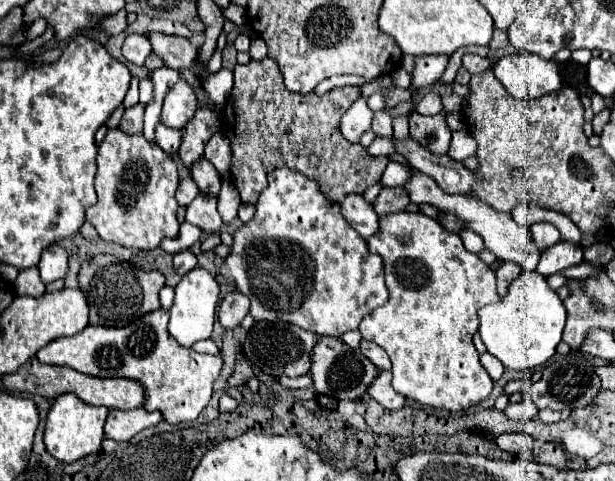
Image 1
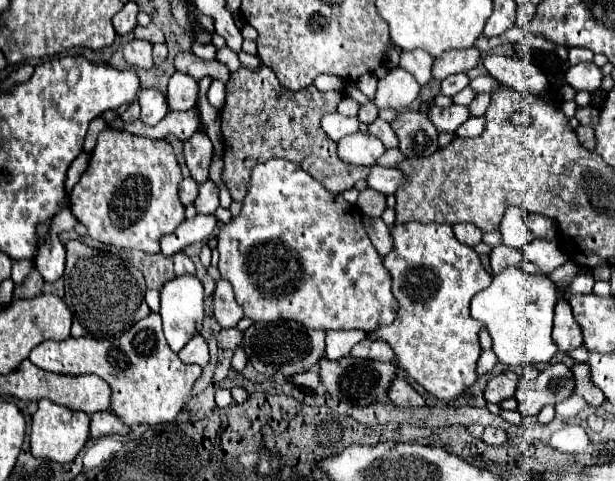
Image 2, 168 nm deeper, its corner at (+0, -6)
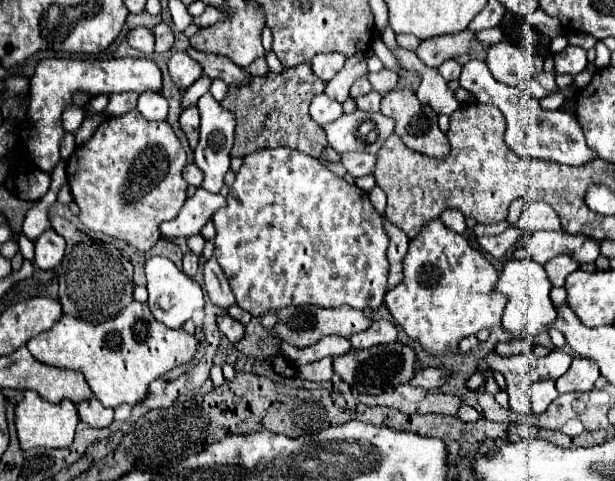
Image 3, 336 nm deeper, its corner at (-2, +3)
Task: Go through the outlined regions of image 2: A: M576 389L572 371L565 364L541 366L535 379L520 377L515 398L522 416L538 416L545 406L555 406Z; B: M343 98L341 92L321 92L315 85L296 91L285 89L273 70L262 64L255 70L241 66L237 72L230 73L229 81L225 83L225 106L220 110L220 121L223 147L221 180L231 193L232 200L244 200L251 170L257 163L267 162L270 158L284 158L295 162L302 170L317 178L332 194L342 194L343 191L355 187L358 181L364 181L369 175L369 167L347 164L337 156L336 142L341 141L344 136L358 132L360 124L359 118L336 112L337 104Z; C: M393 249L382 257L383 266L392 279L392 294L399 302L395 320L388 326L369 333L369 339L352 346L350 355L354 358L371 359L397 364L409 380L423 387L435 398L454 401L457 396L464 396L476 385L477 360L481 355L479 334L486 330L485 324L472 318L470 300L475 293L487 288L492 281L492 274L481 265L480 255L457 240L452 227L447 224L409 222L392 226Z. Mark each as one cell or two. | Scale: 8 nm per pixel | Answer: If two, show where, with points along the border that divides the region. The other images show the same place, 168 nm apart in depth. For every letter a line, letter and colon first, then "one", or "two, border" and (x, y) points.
A: one
B: two, border (335, 111), (326, 113), (319, 121), (322, 132), (335, 142)
C: two, border (369, 339), (376, 338), (384, 341), (392, 349), (394, 360)

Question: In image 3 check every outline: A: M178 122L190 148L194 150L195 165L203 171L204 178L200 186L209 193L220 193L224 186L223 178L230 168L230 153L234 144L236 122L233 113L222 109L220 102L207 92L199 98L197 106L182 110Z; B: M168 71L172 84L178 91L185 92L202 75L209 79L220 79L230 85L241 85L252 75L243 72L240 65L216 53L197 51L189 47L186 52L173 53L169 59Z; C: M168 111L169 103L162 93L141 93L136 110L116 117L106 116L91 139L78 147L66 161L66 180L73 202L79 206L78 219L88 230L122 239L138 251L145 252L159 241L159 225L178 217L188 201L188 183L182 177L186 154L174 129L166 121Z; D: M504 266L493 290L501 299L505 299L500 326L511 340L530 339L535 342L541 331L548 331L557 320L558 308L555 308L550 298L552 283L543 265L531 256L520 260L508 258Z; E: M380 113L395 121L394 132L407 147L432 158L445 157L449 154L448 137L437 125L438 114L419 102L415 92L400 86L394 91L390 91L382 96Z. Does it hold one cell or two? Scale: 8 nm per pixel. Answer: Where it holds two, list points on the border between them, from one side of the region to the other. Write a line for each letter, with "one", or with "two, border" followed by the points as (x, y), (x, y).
A: two, border (196, 106), (199, 116), (199, 137), (196, 147), (193, 149)
B: two, border (185, 52), (200, 66), (203, 74)
C: two, border (136, 110), (146, 118), (165, 121)
D: one
E: one

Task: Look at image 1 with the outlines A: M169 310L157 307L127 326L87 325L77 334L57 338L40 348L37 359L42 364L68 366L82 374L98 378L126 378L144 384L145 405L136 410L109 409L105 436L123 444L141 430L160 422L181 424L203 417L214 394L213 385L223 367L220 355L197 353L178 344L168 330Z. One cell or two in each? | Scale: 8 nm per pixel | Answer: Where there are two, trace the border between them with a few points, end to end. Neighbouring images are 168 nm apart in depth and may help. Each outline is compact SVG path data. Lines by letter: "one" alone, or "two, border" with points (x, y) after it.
A: two, border (143, 406), (146, 410), (158, 410), (164, 420)

